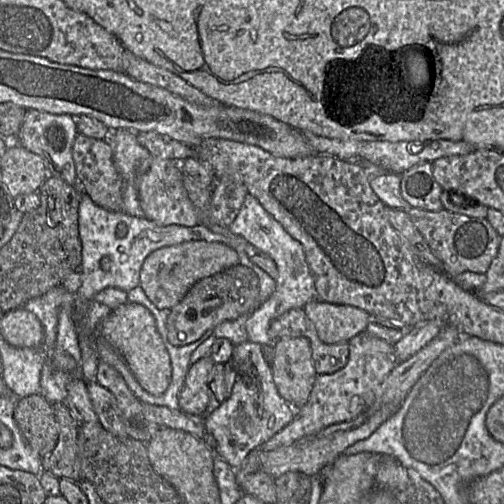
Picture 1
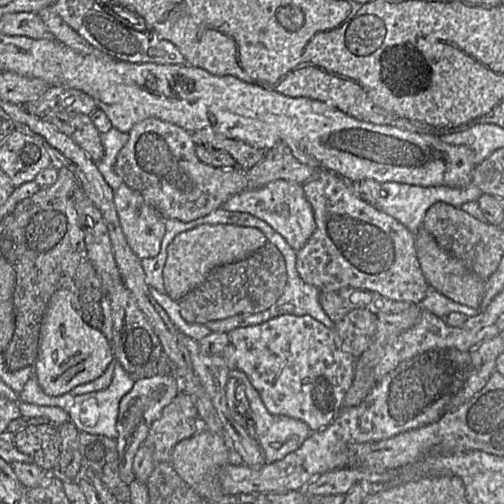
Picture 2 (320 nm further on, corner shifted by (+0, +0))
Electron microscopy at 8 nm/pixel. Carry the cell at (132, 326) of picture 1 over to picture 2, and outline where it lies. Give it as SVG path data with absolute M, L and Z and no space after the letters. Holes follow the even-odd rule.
M155 375L136 380L132 389L121 399L116 423L118 432L116 441L119 475L125 483L130 484L135 479L133 459L138 449L144 444L153 422L160 417L162 410L180 391L181 383L174 375Z

